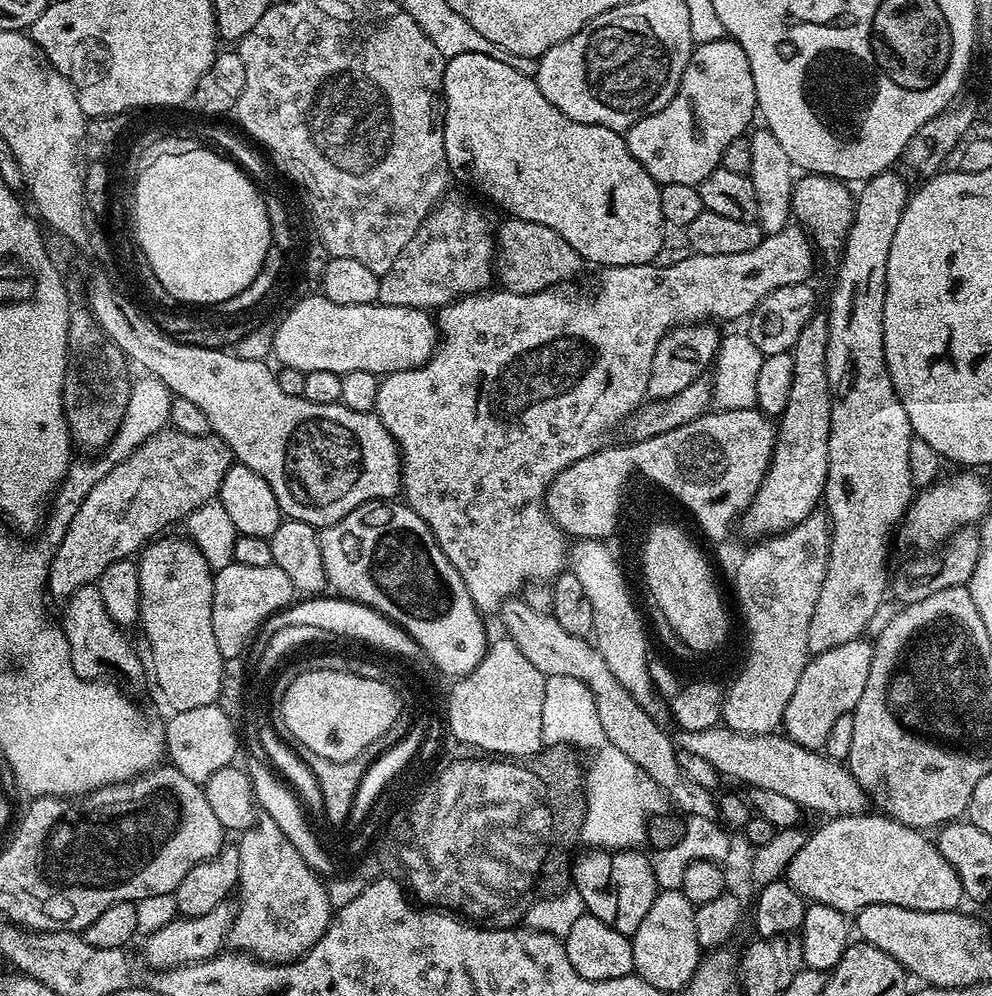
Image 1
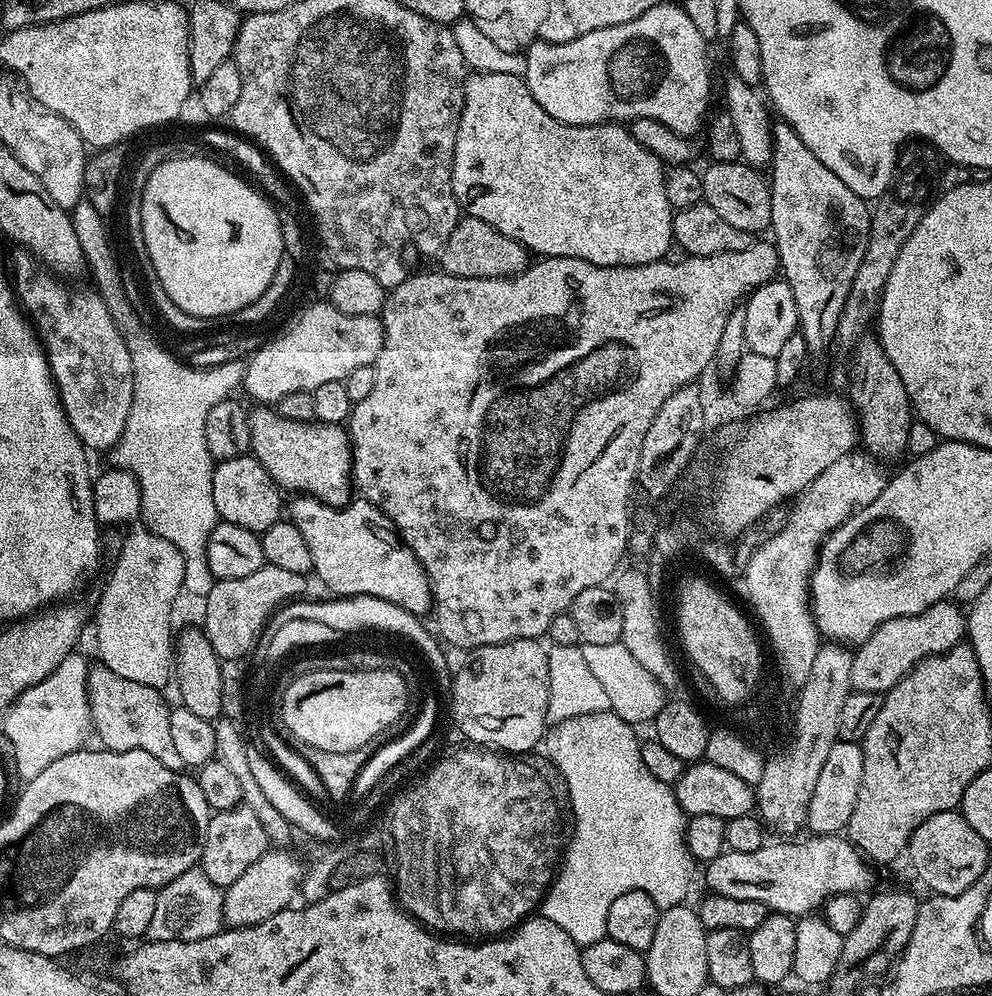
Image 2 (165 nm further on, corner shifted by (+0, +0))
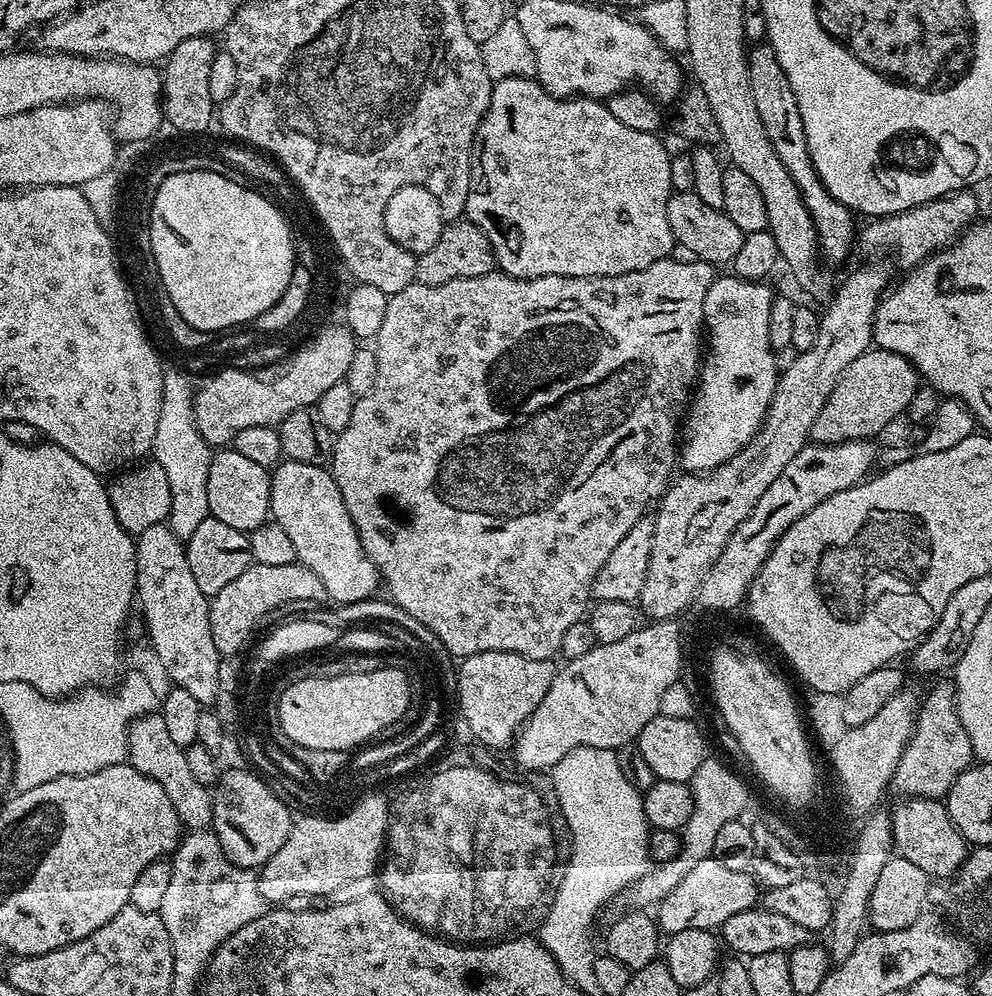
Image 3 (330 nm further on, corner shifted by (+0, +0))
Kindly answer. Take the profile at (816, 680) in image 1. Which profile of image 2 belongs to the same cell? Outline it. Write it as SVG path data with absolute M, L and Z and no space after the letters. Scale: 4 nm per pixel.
M945 598L922 614L890 618L882 622L852 652L850 682L857 692L888 692L911 668L927 656L941 656L961 643L966 636L966 612L959 603Z

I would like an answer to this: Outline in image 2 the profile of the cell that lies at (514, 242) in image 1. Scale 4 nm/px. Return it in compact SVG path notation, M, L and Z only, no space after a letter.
M465 215L456 223L450 238L446 238L446 242L441 246L438 259L440 259L439 271L449 272L451 276L458 278L474 278L475 276L478 278L511 278L520 275L525 268L529 267L530 253L514 238L506 238L506 234L494 230L494 226L482 222L482 218Z

